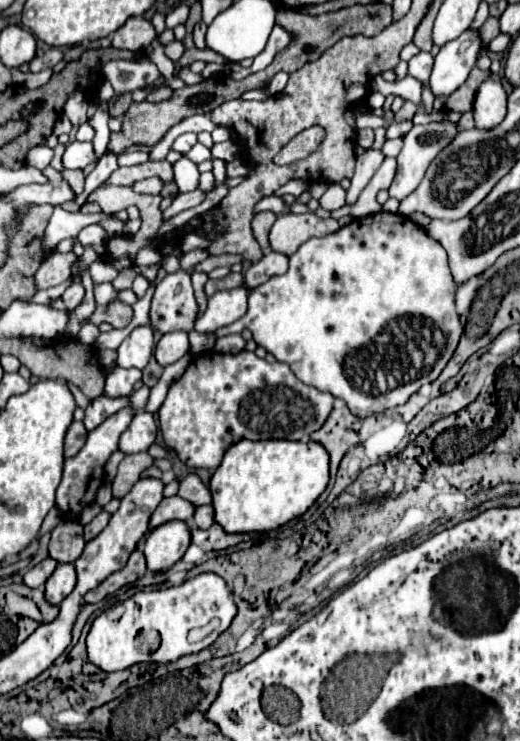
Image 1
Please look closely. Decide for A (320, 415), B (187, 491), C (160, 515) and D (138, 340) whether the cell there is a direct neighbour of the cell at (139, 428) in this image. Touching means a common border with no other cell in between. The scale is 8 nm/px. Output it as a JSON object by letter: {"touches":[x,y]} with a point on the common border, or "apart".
{"A":{"touches":[157,423]},"B":"apart","C":"apart","D":"apart"}

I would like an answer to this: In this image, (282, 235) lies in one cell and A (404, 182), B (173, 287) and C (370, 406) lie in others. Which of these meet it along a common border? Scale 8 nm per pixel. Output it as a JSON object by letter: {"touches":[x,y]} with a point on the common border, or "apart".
{"A":"apart","B":"apart","C":{"touches":[315,236]}}

